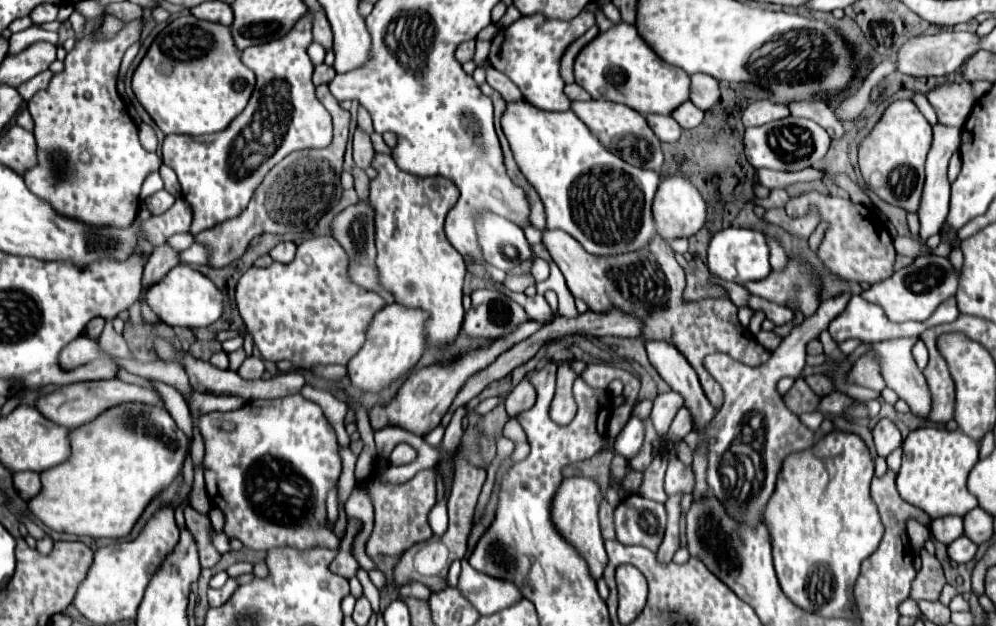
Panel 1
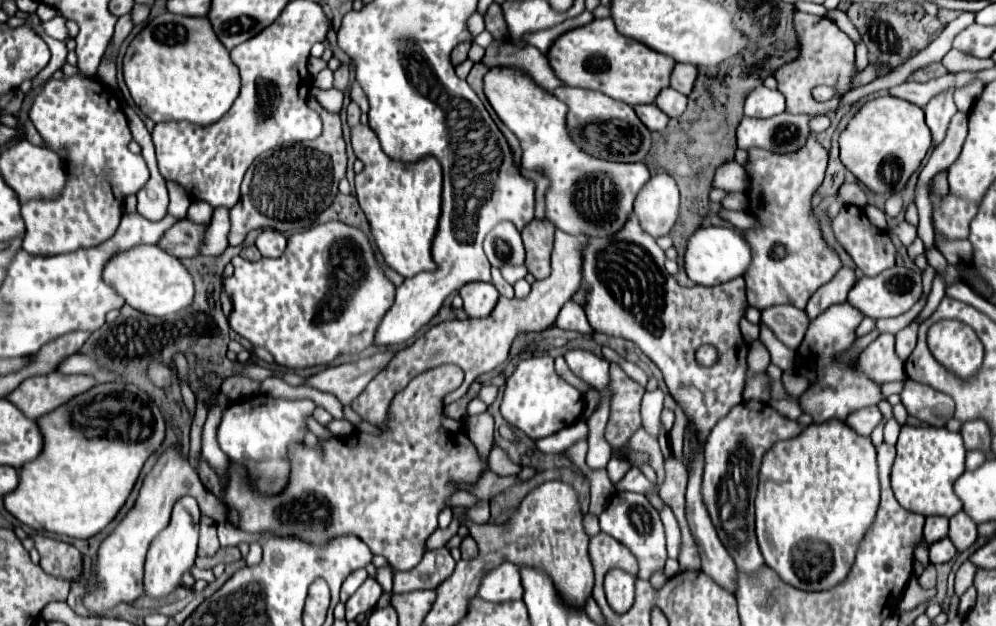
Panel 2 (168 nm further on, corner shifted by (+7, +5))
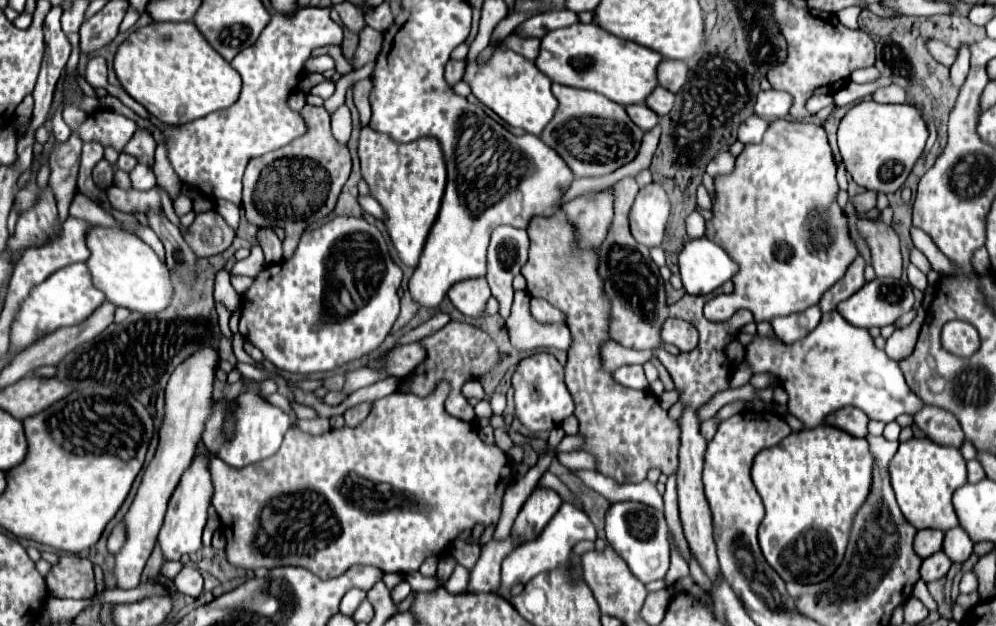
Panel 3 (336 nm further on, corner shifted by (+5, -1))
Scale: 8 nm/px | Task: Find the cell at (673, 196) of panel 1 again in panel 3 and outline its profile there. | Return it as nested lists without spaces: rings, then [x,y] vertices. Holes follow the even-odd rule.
[[[648,184],[640,188],[632,210],[630,210],[630,230],[636,242],[652,248],[660,246],[664,238],[664,226],[670,212],[668,194],[660,184]]]

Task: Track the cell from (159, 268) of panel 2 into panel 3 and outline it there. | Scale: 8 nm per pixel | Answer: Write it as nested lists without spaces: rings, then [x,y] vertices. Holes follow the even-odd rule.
[[[92,226],[92,230],[88,230],[88,250],[90,258],[86,260],[86,266],[92,274],[92,284],[100,292],[104,292],[106,300],[110,300],[112,304],[136,312],[160,312],[170,304],[170,270],[158,260],[156,252],[138,236],[128,234],[120,228]]]

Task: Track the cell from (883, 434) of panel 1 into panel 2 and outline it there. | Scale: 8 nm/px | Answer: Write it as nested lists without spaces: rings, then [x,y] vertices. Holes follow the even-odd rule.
[[[876,406],[862,408],[862,410],[858,410],[846,418],[846,424],[850,428],[854,428],[860,436],[870,436],[880,422],[882,422],[882,414]]]

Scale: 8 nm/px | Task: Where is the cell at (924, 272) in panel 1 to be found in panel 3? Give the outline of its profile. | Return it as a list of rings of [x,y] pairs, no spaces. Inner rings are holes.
[[[874,278],[872,282],[866,282],[862,286],[862,290],[858,290],[856,294],[852,294],[848,300],[840,302],[838,312],[842,308],[842,316],[860,328],[872,328],[872,326],[888,326],[892,324],[898,316],[902,316],[904,312],[912,310],[914,304],[914,294],[912,294],[912,286],[908,282],[896,282],[894,278]]]

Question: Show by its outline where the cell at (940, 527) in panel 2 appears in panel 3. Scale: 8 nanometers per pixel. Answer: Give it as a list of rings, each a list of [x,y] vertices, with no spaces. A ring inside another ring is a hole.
[[[918,530],[916,540],[914,540],[914,550],[916,550],[916,554],[920,554],[920,558],[928,558],[928,556],[936,554],[938,550],[942,550],[942,542],[944,542],[944,532]]]

